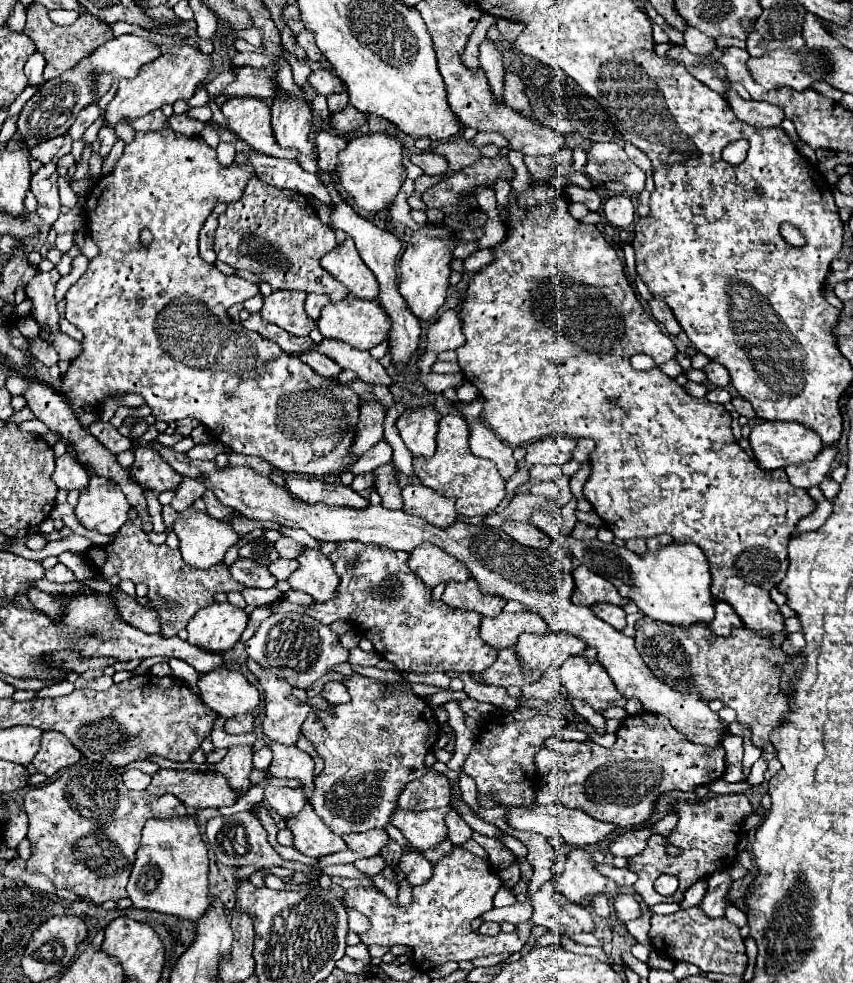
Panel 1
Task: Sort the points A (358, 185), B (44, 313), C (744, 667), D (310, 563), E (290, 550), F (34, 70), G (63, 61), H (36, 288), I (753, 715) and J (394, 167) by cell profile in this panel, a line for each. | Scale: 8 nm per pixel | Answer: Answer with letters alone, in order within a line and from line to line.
A J
B H
C I
D
E
F
G

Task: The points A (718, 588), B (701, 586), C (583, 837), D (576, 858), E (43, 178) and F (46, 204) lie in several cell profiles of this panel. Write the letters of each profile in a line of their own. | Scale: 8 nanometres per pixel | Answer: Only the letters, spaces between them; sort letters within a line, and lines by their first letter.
A
B
C
D
E F

